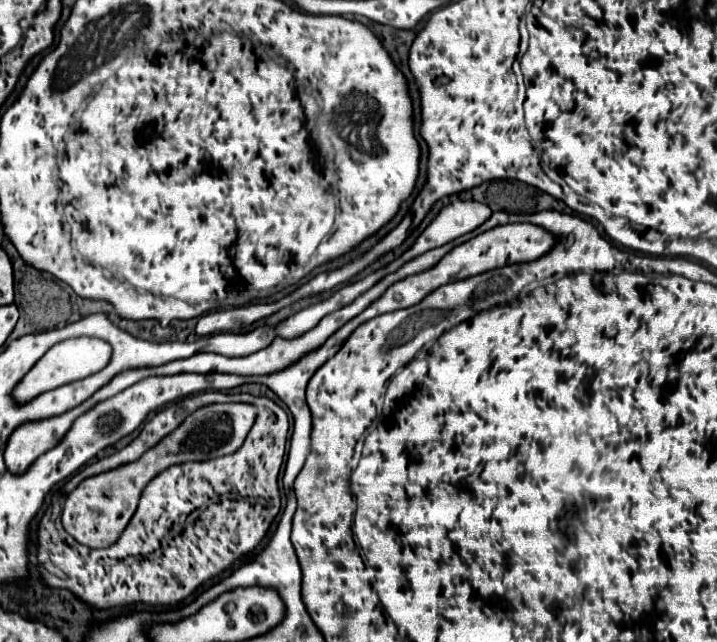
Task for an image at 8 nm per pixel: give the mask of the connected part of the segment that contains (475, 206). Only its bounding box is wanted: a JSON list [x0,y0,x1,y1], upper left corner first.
[400,201,492,263]

